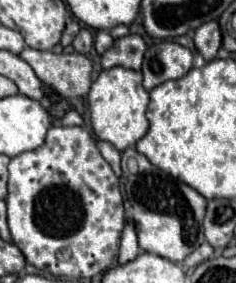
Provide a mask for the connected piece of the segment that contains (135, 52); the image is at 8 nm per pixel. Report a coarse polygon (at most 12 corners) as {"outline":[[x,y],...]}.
{"outline":[[137,34],[113,42],[101,56],[105,70],[141,70],[147,46]]}

